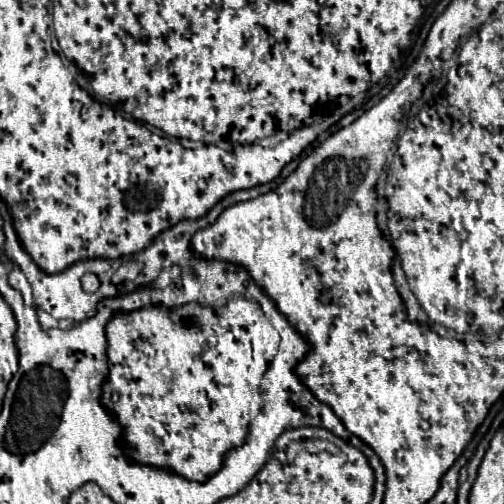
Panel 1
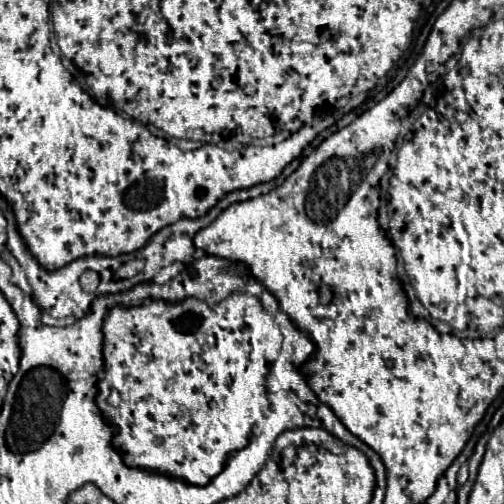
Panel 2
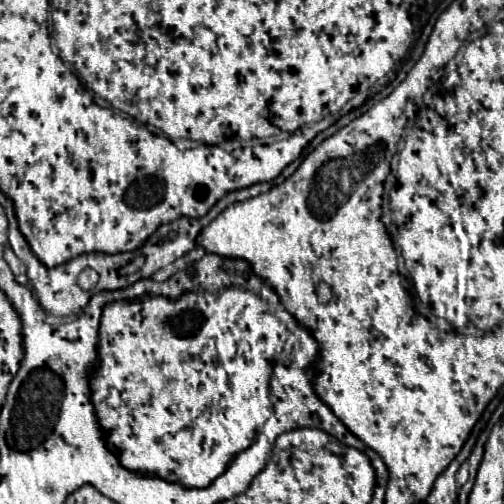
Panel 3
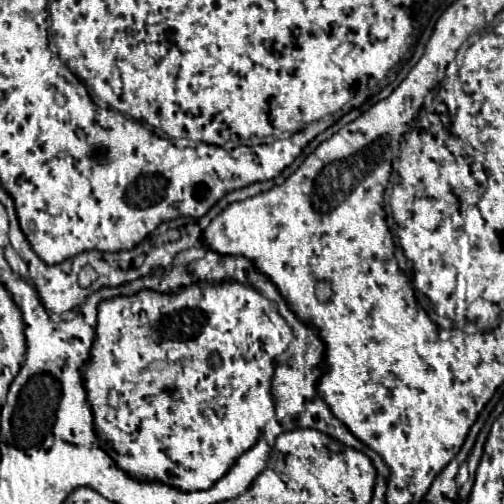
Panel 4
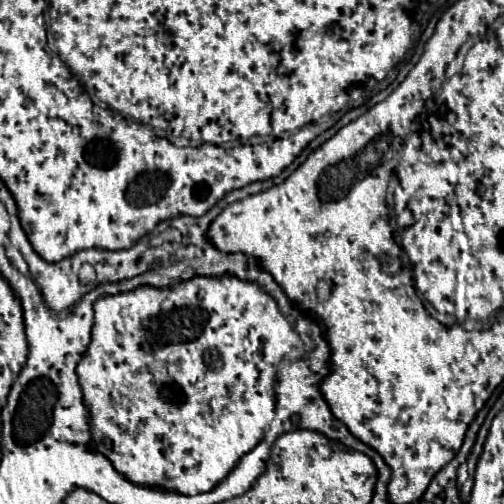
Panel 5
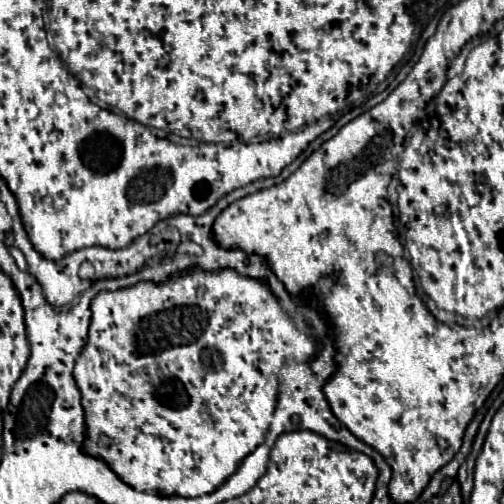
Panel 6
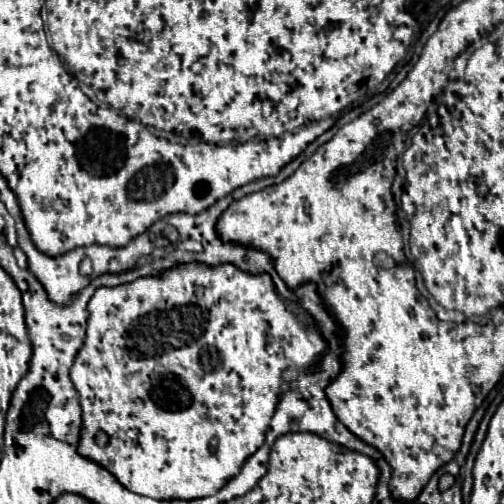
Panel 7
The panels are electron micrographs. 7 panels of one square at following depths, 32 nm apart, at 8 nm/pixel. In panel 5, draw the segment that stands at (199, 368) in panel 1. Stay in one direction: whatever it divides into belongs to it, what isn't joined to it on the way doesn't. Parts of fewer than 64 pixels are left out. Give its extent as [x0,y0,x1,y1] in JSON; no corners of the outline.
[76,274,312,496]

